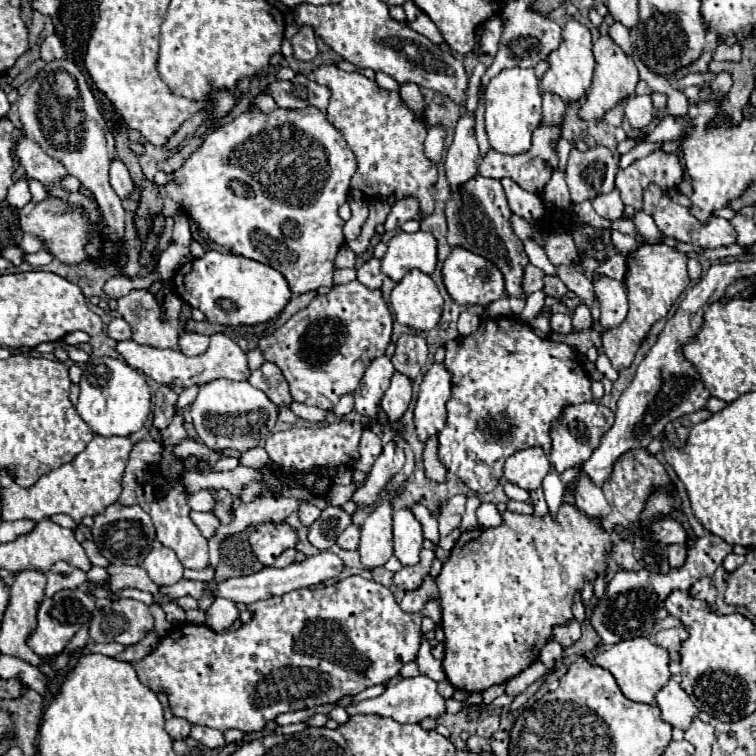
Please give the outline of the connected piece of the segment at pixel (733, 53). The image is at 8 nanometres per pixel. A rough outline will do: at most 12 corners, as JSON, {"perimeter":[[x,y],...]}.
{"perimeter":[[718,43],[714,61],[740,61],[742,47]]}

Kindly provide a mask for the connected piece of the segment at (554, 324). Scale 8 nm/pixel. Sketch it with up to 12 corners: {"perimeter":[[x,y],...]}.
{"perimeter":[[554,313],[550,327],[556,333],[574,333],[568,313]]}

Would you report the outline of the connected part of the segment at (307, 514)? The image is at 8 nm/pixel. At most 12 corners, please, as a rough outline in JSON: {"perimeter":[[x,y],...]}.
{"perimeter":[[302,501],[298,507],[298,517],[304,525],[320,517],[316,505]]}

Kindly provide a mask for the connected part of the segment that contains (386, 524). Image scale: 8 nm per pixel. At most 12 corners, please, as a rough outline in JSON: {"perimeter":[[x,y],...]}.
{"perimeter":[[382,499],[360,533],[370,569],[392,557],[392,503]]}

